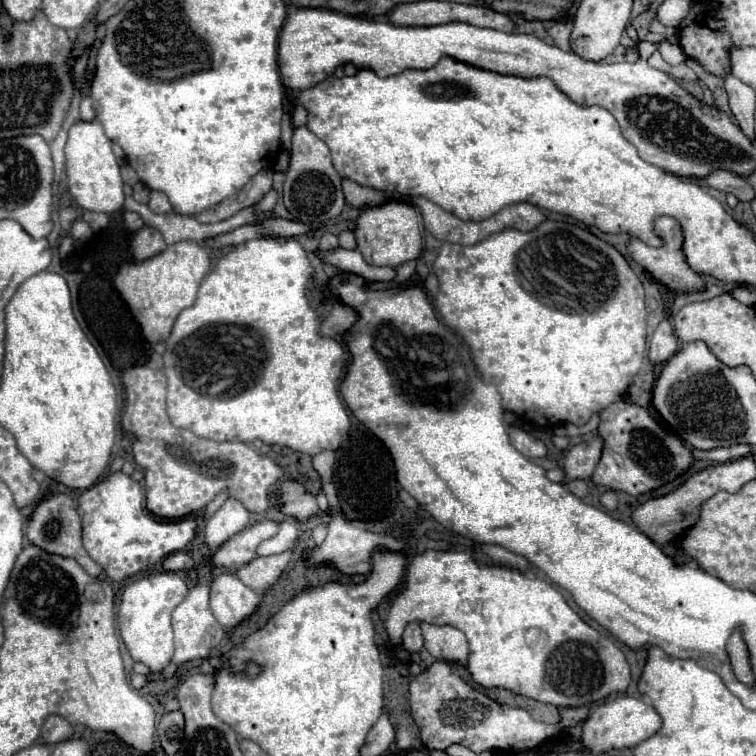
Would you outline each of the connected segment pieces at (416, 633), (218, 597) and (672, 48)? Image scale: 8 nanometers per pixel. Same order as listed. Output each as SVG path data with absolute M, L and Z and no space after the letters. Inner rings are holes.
M409 623L403 631L403 647L409 651L409 653L417 653L421 651L423 647L423 635L421 635L421 627L419 623Z
M221 573L211 583L211 611L225 631L235 629L259 607L259 595L239 583L237 575Z
M667 40L658 42L657 46L663 59L670 65L678 65L687 59L680 46L671 44Z

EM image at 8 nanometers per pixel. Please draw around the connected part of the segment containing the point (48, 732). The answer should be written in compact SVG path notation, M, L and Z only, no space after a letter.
M51 715L45 719L43 723L43 741L53 745L53 743L59 743L59 741L65 741L73 735L73 729L71 729L71 723L59 715Z

